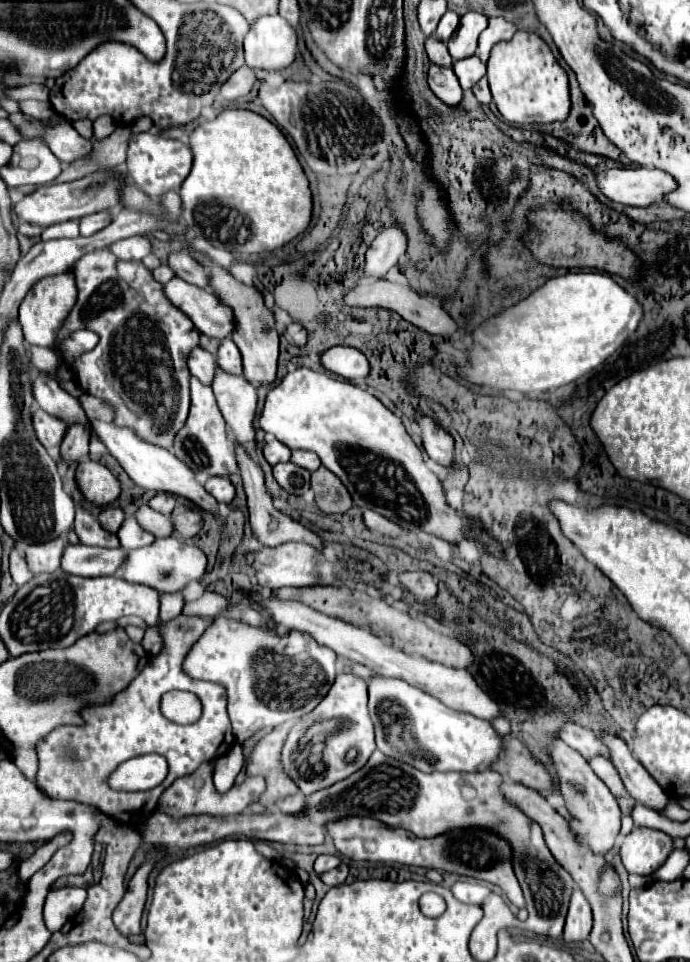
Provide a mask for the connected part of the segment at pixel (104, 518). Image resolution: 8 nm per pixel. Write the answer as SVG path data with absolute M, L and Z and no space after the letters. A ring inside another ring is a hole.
M107 506L107 508L103 508L101 514L99 514L101 526L103 526L105 530L109 530L109 532L117 532L117 528L123 524L123 518L125 518L125 514L123 514L123 510L117 508L117 506Z

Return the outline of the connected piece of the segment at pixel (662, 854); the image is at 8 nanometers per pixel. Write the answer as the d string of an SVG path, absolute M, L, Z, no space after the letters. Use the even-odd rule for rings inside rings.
M633 828L621 840L621 860L629 874L653 874L665 862L671 850L671 836L651 828Z

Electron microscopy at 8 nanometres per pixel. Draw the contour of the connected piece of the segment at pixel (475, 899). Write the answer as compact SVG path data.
M455 882L451 886L451 892L463 904L483 904L483 900L491 894L487 886L471 884L471 882Z

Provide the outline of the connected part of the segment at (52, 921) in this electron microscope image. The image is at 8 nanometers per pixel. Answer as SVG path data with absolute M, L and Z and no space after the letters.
M83 887L50 889L43 906L43 919L47 929L54 933L73 918L87 898Z

